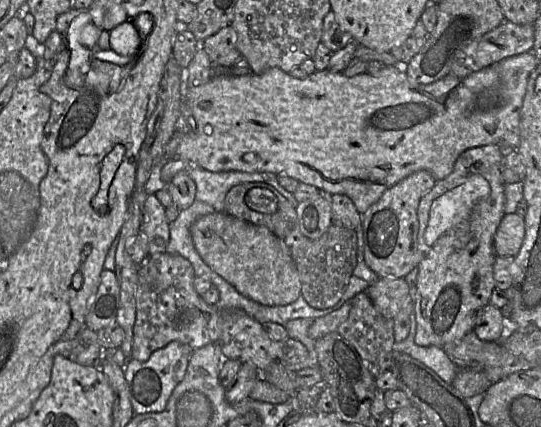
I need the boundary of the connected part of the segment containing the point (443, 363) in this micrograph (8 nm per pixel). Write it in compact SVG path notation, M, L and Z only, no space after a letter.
M411 315L410 329L407 337L401 342L395 342L394 351L410 355L412 358L422 362L433 370L443 381L452 384L459 368L446 355L444 350L438 346L419 346L415 343L416 316Z

